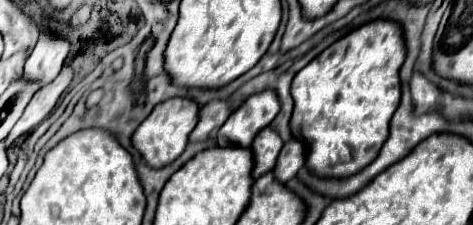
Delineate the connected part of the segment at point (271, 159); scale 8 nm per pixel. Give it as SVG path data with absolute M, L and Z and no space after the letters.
M267 126L257 134L253 140L253 154L255 154L255 168L253 168L253 178L259 178L267 170L271 170L277 162L277 156L283 148L283 140L279 132L273 126Z

